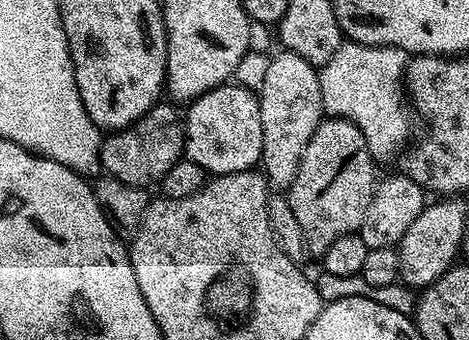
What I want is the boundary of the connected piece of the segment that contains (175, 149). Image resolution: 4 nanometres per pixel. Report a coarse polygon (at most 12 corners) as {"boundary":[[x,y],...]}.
{"boundary":[[154,104],[104,135],[102,171],[150,189],[184,159],[184,117]]}

